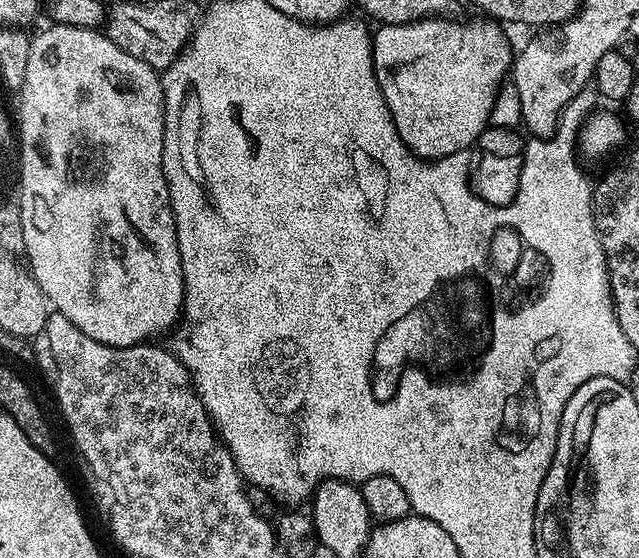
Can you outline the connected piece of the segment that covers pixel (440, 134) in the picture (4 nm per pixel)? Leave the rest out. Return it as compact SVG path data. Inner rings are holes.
M426 18L406 24L383 24L372 33L373 69L381 87L387 110L399 130L399 138L414 156L430 162L456 152L472 149L481 132L490 123L489 115L497 104L501 79L511 68L509 40L501 33L502 25L489 18L460 24L457 18Z

